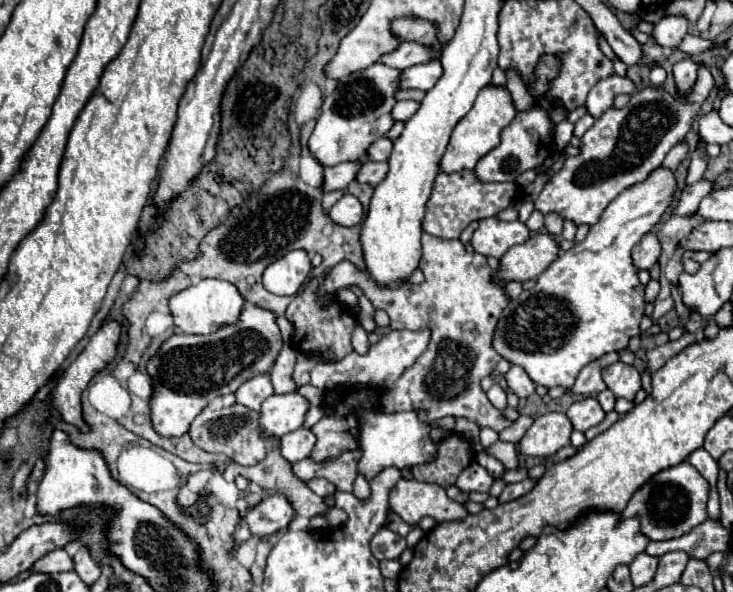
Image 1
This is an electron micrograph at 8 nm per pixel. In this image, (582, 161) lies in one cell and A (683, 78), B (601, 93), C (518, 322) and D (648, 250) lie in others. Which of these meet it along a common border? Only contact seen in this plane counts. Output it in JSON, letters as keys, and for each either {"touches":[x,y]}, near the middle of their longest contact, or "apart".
{"A":{"touches":[693,84]},"B":{"touches":[605,112]},"C":{"touches":[621,192]},"D":"apart"}

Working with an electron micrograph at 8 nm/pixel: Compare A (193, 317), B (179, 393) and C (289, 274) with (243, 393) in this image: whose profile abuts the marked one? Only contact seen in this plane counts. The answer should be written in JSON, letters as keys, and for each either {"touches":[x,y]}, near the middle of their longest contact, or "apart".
{"A":"apart","B":{"touches":[248,380]},"C":"apart"}

